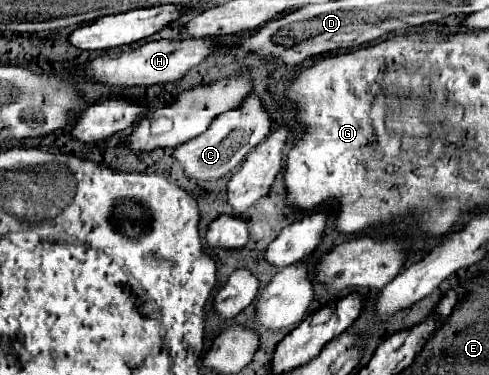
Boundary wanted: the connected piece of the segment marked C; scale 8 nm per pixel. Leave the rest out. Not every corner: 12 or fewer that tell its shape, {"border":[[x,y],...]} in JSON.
{"border":[[250,95],[176,147],[188,179],[218,181],[268,135]]}

